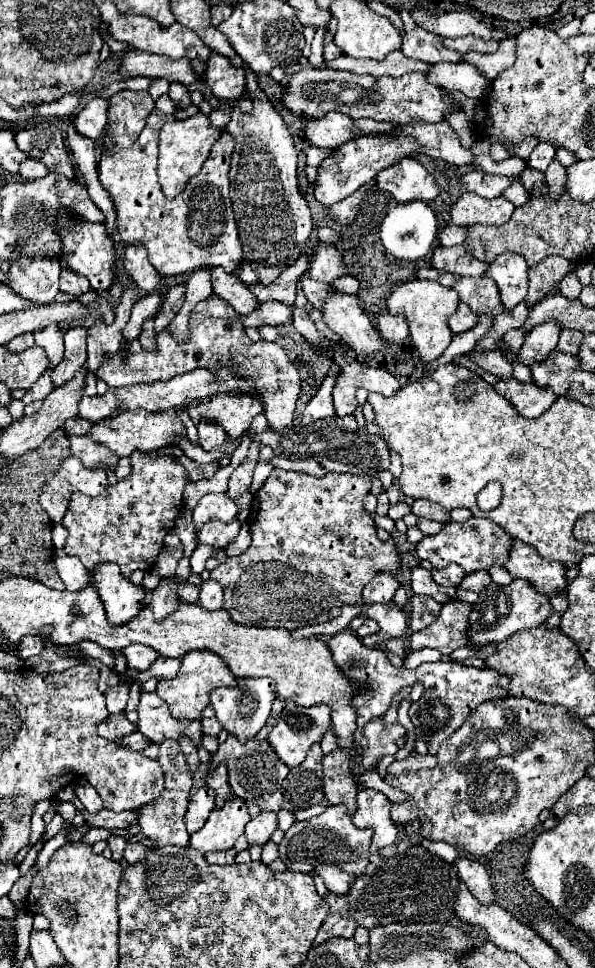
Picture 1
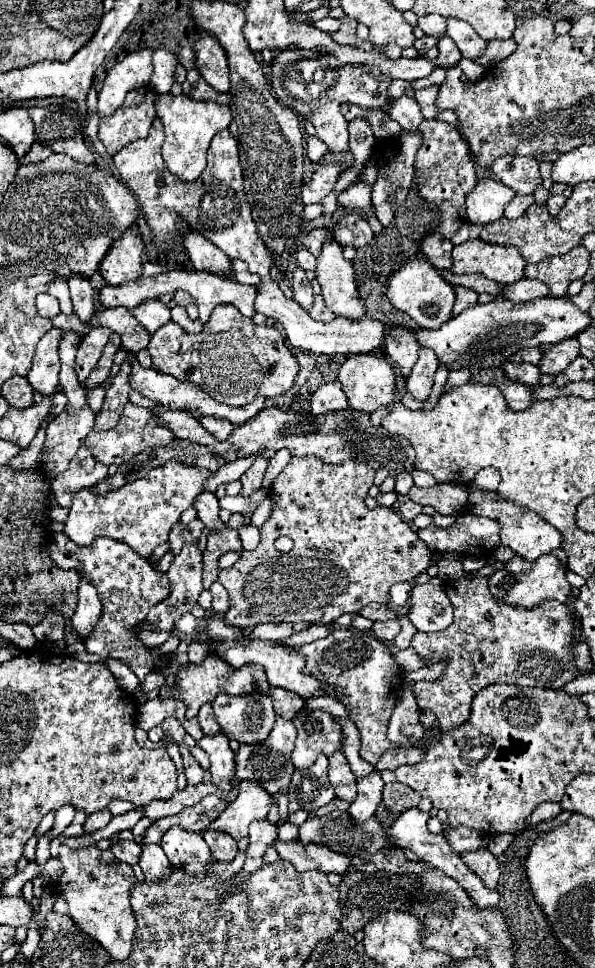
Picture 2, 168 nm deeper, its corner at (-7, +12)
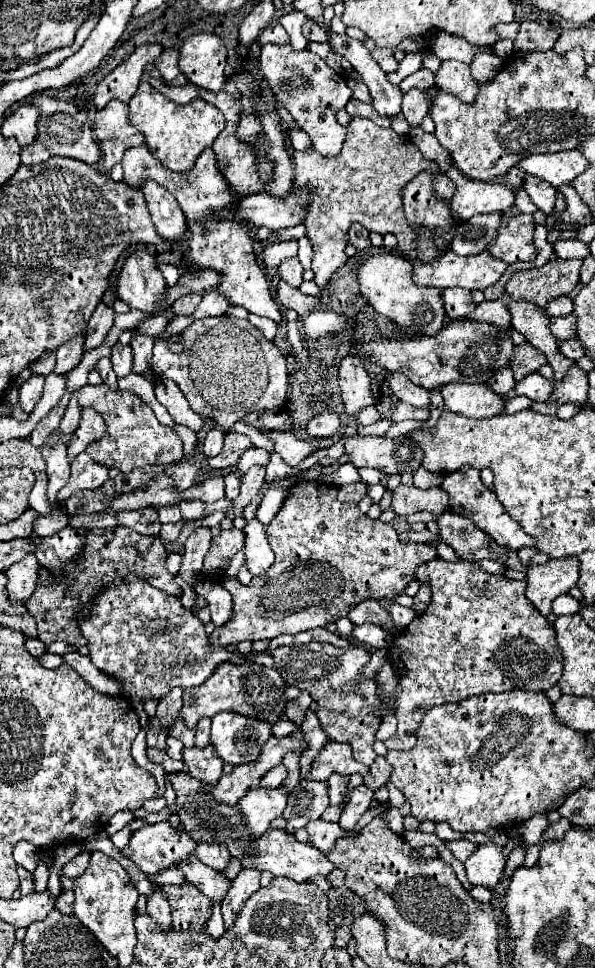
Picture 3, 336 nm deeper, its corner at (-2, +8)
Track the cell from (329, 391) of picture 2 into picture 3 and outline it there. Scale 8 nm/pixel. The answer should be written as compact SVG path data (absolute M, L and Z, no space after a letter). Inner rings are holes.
M324 411L324 413L316 415L316 417L308 423L306 433L308 433L308 437L312 437L312 439L330 439L330 437L338 435L338 429L340 429L340 419L338 419L338 415Z

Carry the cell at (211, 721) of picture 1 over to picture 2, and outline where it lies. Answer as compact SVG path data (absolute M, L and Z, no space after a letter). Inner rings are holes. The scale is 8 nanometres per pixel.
M205 703L205 705L201 707L201 711L199 711L199 723L201 723L201 729L203 729L205 735L215 735L215 733L221 731L221 727L219 727L215 715L213 715L211 703Z

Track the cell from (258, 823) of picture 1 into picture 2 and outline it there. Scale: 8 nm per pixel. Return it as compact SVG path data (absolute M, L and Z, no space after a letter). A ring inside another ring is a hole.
M259 819L249 825L249 847L245 851L247 861L243 869L237 873L235 881L243 881L253 869L259 869L263 865L263 853L267 845L271 845L277 839L277 825L273 825L269 819Z

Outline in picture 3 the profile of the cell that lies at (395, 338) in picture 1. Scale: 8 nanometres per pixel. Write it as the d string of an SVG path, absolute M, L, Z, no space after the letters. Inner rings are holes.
M390 373L388 381L390 381L392 393L394 393L400 401L404 401L404 403L408 403L408 405L412 405L412 407L430 409L430 405L432 405L432 403L430 403L430 393L428 393L426 389L414 385L406 375L402 375L402 373Z

